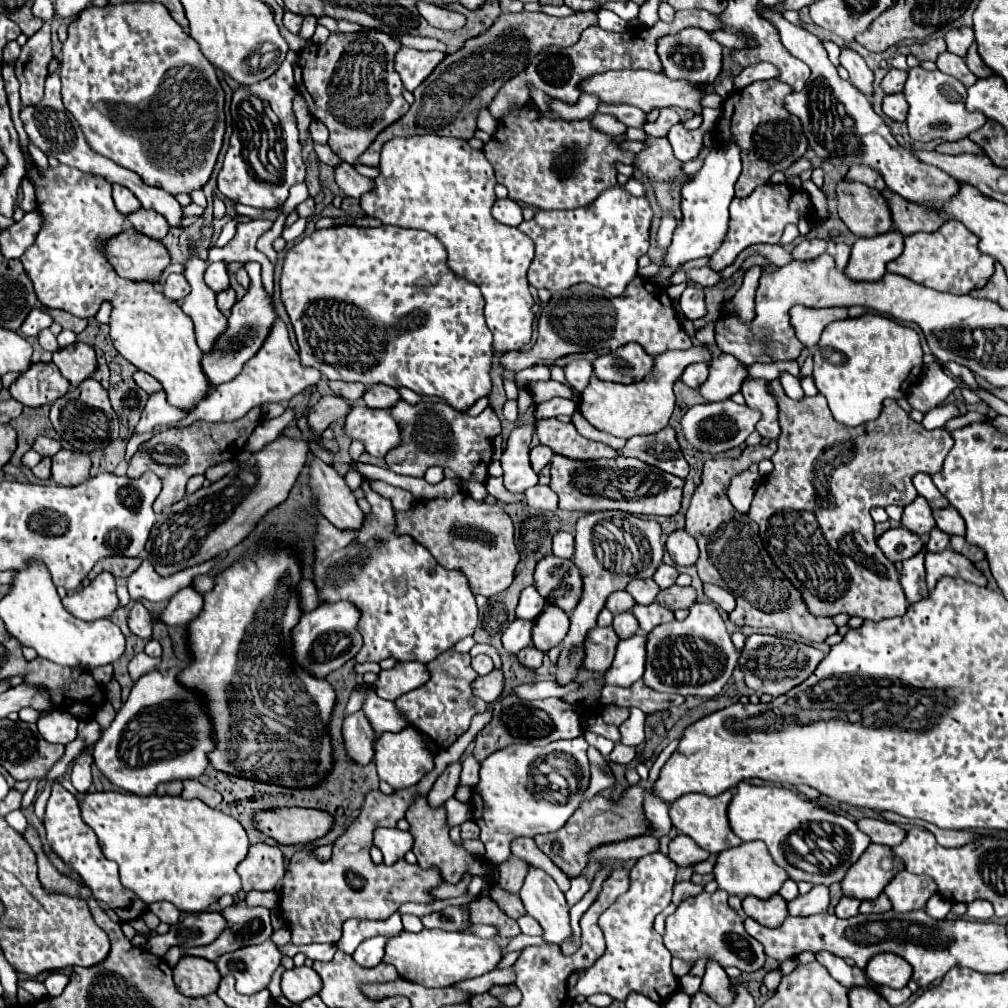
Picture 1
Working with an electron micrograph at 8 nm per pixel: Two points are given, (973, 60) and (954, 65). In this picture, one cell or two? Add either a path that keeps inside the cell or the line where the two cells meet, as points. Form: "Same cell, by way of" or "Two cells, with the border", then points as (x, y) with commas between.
Two cells, with the border (965, 58), (968, 68), (979, 79)

